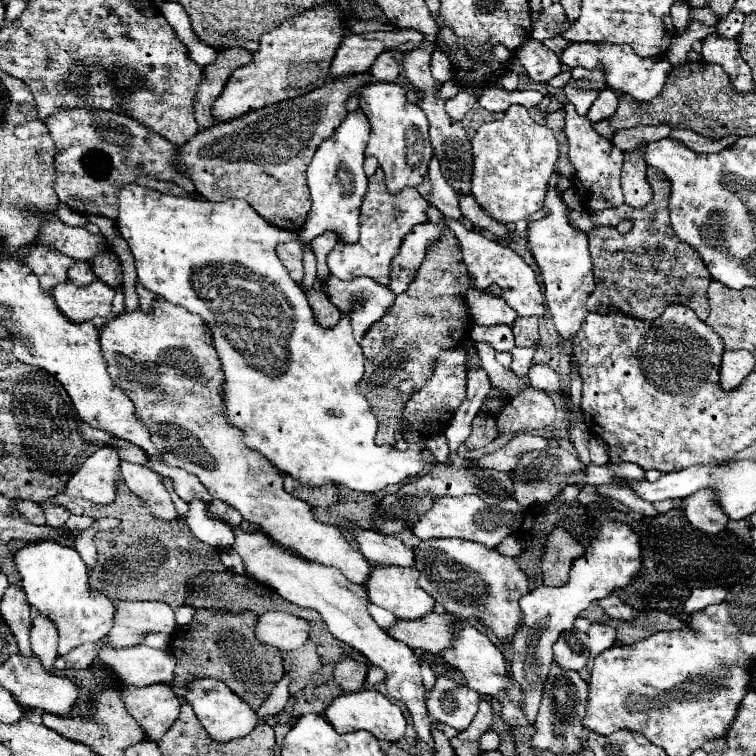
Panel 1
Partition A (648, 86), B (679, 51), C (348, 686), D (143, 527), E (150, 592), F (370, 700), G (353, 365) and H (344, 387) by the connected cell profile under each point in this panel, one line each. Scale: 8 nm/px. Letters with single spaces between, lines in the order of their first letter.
A
B
C
D E
F
G H

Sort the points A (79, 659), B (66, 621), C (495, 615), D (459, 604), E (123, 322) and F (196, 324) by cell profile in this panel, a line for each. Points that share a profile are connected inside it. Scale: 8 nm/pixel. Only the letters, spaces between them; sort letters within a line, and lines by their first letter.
A
B
C D
E F

